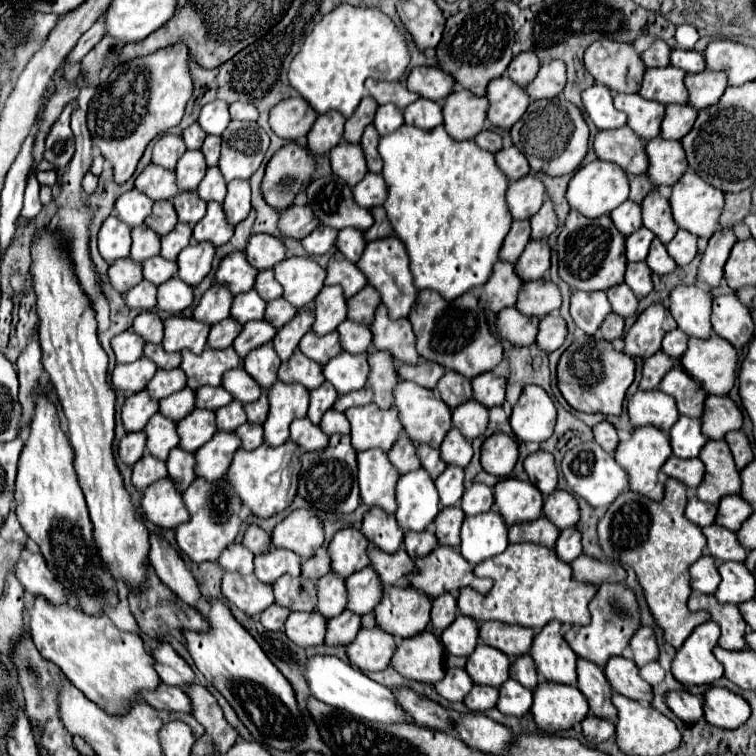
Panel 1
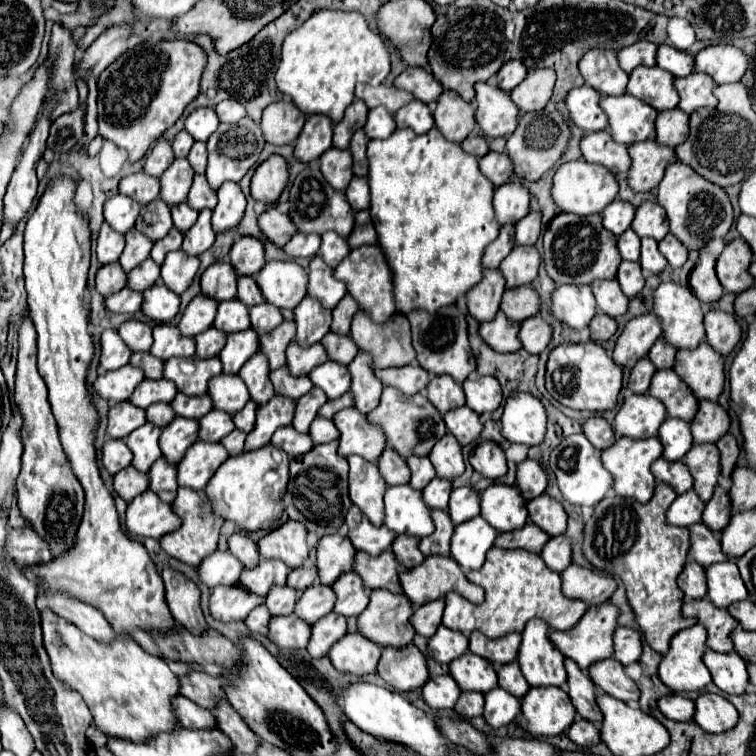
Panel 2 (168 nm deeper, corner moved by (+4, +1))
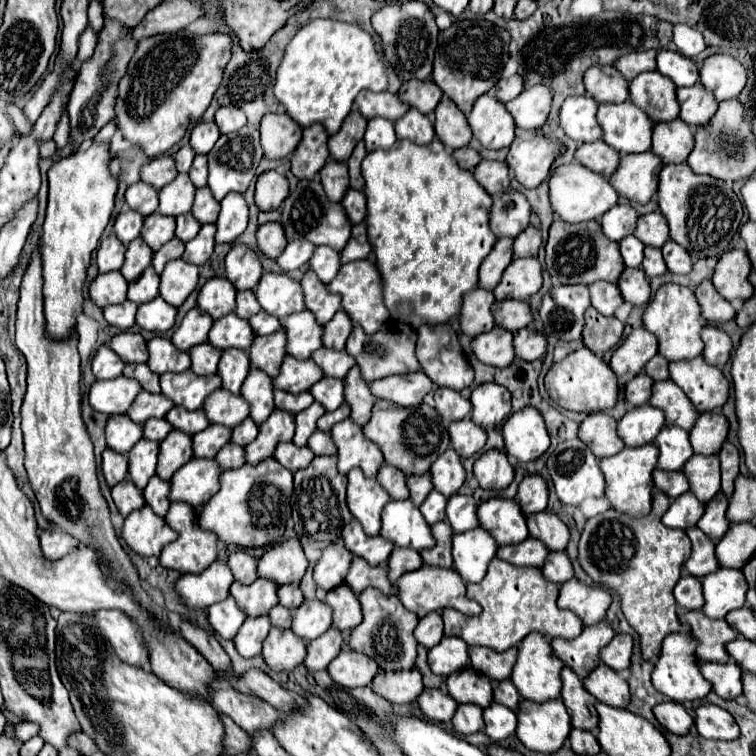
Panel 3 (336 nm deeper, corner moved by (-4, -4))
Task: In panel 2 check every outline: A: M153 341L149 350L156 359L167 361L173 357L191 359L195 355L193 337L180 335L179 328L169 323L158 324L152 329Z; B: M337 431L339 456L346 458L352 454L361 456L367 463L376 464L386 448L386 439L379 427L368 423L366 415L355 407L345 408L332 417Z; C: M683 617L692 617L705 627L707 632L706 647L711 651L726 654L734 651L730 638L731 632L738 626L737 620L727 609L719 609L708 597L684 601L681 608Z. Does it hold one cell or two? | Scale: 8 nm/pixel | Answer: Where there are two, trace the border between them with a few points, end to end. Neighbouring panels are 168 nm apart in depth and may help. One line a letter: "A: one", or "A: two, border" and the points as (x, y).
A: one
B: one
C: one

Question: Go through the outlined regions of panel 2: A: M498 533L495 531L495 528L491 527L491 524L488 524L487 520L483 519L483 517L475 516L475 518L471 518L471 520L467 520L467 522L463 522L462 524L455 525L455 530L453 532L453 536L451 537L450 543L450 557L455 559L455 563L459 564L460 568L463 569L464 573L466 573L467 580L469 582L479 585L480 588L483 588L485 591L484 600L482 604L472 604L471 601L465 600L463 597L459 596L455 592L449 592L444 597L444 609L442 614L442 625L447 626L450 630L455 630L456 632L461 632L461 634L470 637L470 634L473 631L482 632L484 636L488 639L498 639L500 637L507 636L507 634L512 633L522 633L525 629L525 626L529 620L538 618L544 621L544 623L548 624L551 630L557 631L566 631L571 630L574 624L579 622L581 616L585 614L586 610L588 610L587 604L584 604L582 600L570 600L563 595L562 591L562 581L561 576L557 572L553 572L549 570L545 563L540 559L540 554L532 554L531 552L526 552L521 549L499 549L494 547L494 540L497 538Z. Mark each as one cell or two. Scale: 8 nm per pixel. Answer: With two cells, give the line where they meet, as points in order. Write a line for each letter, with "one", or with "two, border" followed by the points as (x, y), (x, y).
A: two, border (493, 547), (485, 553), (484, 561), (479, 569), (469, 570), (466, 573)

